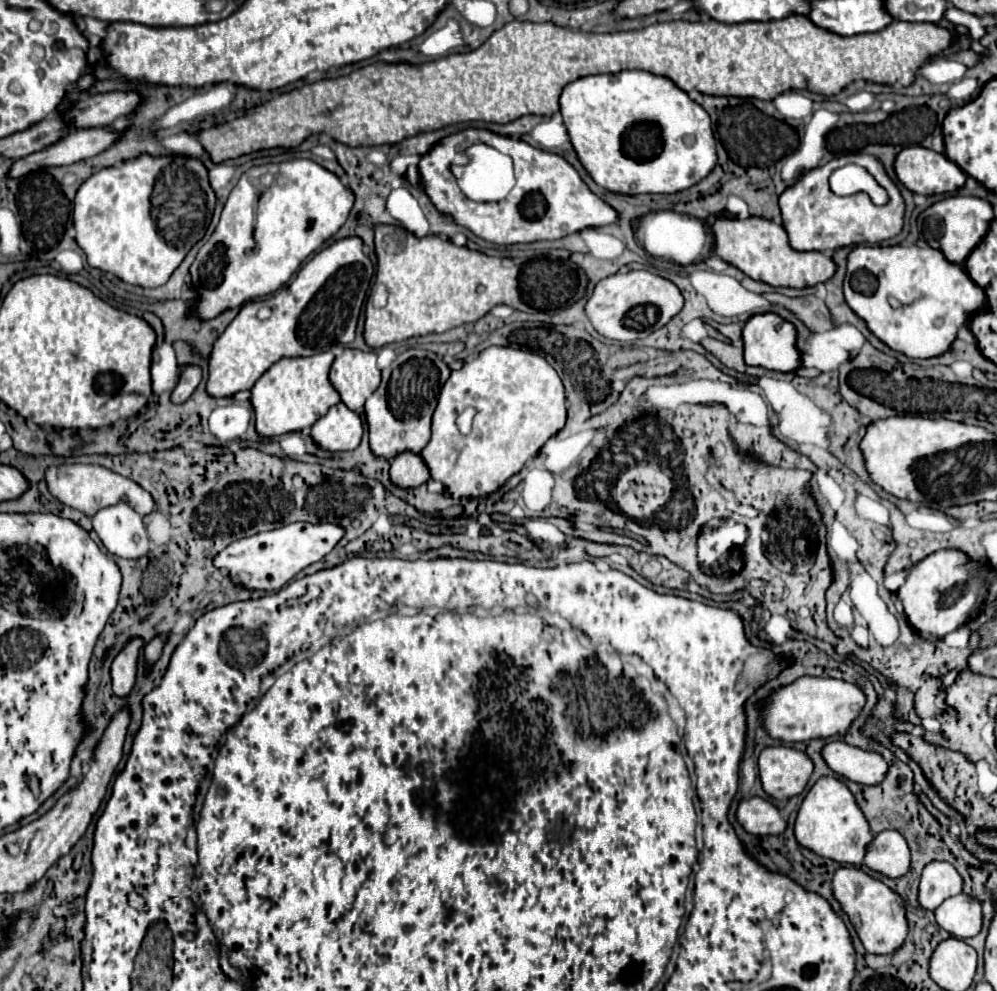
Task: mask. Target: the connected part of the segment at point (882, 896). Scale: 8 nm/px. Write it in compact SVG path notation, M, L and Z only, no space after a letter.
M841 867L833 877L833 893L841 903L843 911L849 915L853 927L859 933L863 947L875 955L895 953L909 933L909 921L905 911L905 899L889 889L883 881L869 877L857 867Z

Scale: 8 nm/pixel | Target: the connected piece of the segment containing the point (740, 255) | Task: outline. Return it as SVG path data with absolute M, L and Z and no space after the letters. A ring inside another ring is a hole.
M717 219L711 229L715 235L715 253L723 261L741 269L755 281L769 283L771 287L813 287L829 281L837 271L835 261L825 253L795 251L789 245L787 231L769 219Z

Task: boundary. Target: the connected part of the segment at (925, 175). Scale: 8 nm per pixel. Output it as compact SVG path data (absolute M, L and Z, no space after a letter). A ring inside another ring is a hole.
M907 147L895 161L899 181L919 195L941 195L961 189L967 175L947 155L923 147Z

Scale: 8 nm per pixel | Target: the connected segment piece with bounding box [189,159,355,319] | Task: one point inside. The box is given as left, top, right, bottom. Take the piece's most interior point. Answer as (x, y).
(277, 215)

